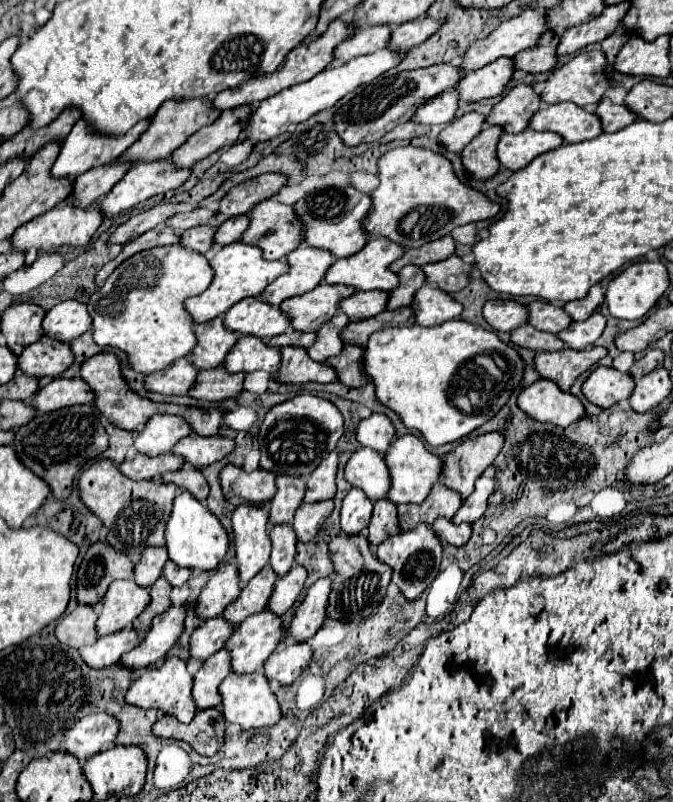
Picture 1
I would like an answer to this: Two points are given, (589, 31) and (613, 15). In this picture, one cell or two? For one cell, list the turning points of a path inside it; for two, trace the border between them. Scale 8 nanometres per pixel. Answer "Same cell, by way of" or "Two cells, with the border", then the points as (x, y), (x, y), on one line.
Same cell, by way of (601, 25)

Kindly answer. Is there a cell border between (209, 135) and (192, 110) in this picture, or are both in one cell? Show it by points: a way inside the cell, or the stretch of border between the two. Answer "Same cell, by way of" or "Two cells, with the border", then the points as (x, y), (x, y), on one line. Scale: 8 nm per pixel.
Two cells, with the border (170, 159), (176, 148), (187, 142), (190, 136), (198, 132), (200, 128), (215, 122), (221, 113)

